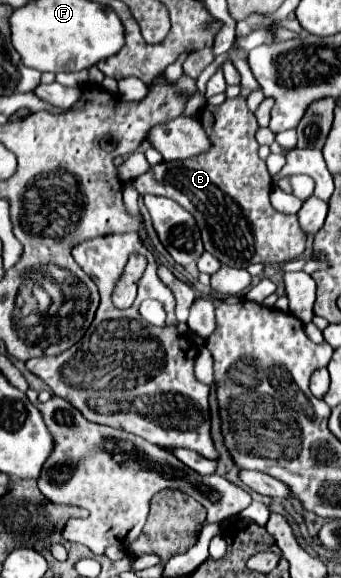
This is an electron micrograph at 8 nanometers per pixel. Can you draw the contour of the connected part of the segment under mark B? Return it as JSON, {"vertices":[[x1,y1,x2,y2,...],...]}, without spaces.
{"vertices":[[243,97,227,99,225,103,213,107,207,105,201,111,199,117,203,129,207,131,209,139,213,141,213,147,197,157,185,159,185,161,165,161,161,165,151,167,145,175,133,179,133,185,141,195,151,193,151,195,163,195,173,201,177,201,183,209,187,209,195,219,201,229,203,245,205,251,215,255,223,265,229,267,249,267,251,263,283,263,297,259,303,249,305,249,305,239,307,235,303,233,297,215,285,215,279,213,271,207,269,203,269,193,273,187,271,175,267,171,265,161,259,159,257,155,257,141,255,141,255,131,259,129,255,115,247,109,247,103]]}

